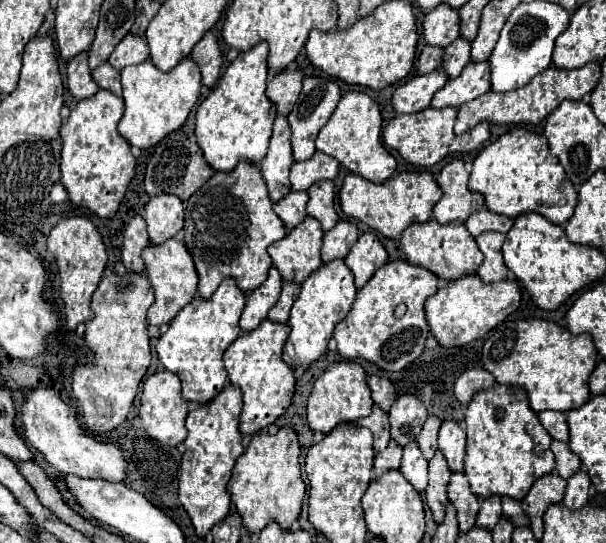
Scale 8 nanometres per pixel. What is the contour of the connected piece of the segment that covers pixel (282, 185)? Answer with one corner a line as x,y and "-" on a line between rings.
278,116
274,120
272,128
272,140
266,158
260,162
262,178
268,186
268,194
272,202
282,200
290,192
288,172
292,166
292,152
290,152
290,124
284,116

